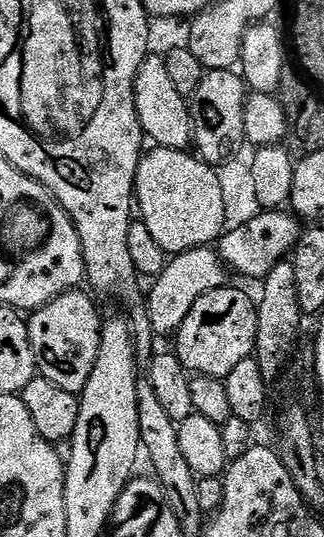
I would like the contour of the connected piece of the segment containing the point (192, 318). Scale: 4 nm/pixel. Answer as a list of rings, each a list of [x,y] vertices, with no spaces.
[[[224,286],[206,292],[185,314],[178,332],[174,333],[173,355],[188,373],[226,381],[242,360],[252,359],[257,338],[256,305],[243,292]]]

